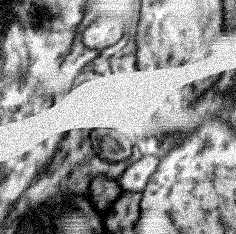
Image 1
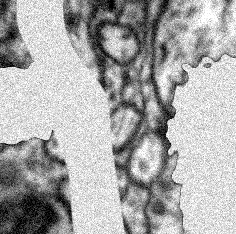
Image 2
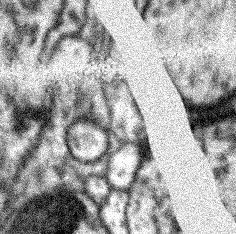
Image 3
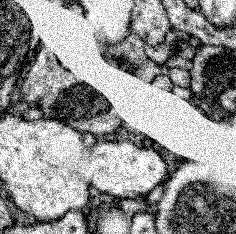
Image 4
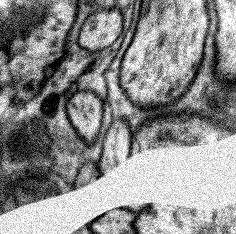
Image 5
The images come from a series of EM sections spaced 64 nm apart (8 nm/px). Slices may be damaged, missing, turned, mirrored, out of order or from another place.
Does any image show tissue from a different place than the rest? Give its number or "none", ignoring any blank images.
4

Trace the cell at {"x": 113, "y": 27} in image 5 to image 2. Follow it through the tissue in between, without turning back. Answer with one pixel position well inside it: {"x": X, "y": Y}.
{"x": 119, "y": 42}

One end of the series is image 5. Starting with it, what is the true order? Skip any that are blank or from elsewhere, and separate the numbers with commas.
5, 2, 3, 1

